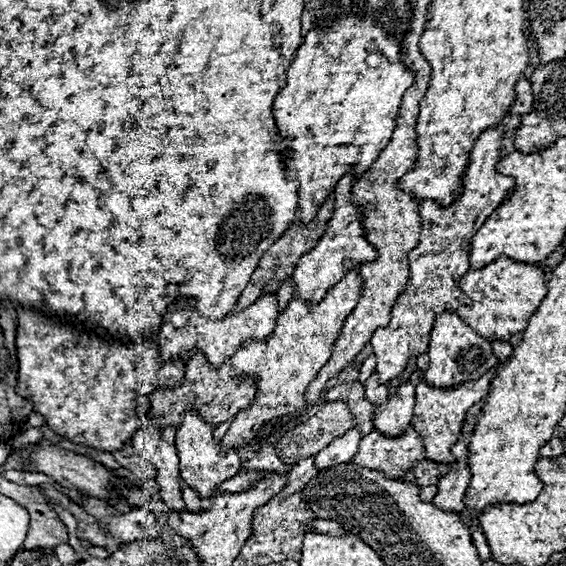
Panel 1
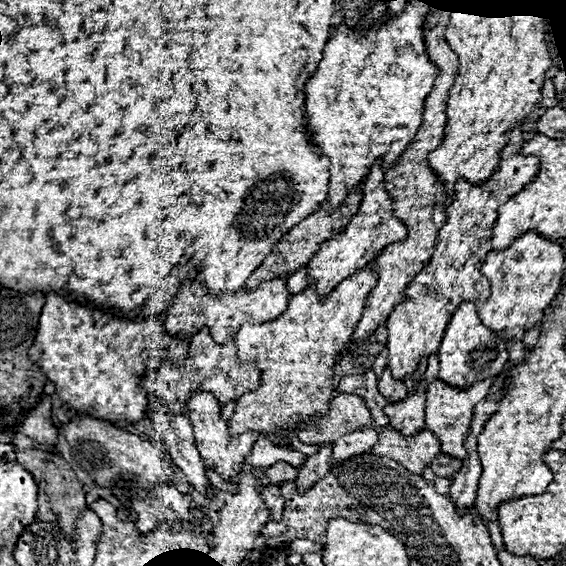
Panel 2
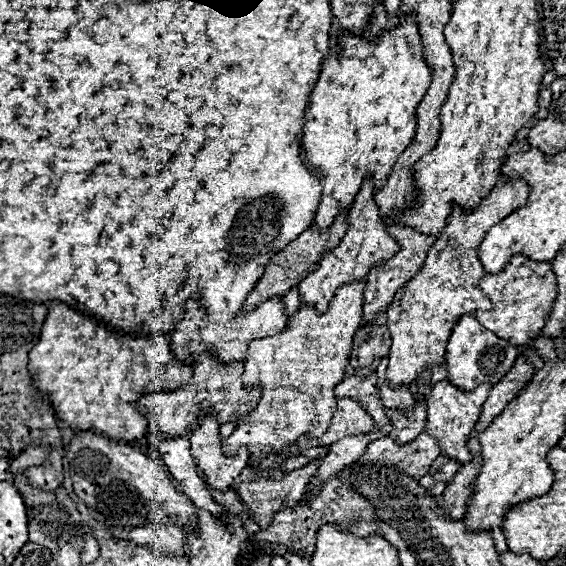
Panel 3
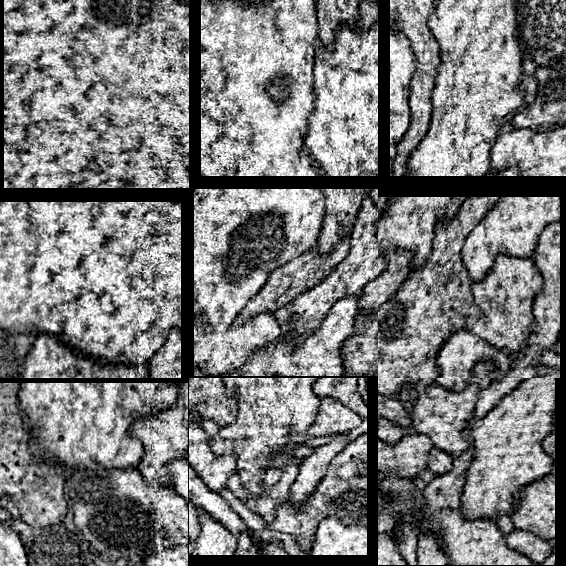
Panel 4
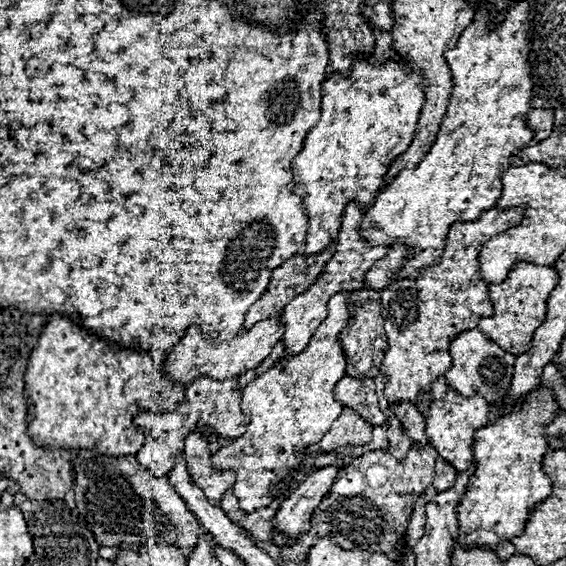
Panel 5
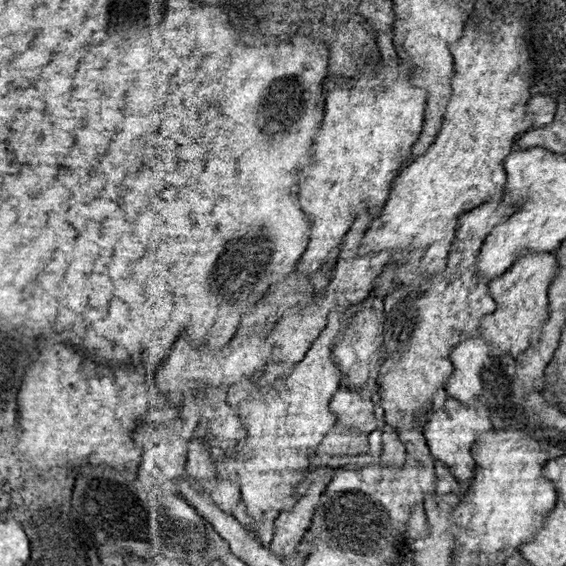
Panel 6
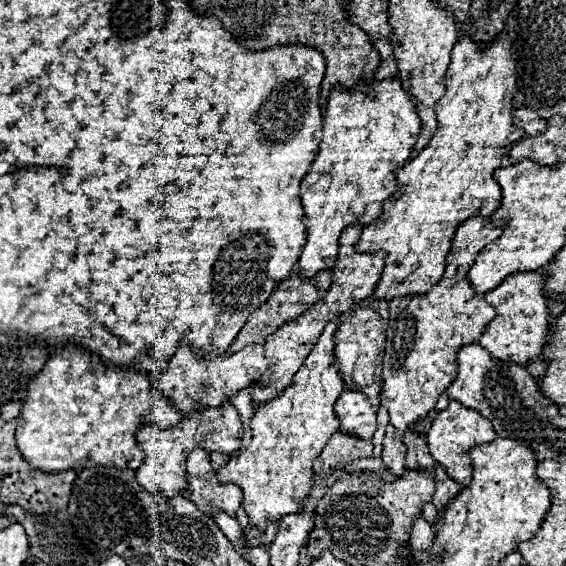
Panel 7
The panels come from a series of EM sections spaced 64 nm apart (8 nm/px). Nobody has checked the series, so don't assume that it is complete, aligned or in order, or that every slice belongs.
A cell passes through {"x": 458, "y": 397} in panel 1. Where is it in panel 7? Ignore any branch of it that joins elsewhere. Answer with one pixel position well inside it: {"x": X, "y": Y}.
{"x": 458, "y": 429}

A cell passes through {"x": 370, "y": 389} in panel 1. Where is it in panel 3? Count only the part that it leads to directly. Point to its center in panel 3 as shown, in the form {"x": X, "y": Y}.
{"x": 394, "y": 399}

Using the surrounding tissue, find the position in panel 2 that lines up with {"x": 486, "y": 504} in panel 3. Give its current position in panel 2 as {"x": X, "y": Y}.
{"x": 486, "y": 506}

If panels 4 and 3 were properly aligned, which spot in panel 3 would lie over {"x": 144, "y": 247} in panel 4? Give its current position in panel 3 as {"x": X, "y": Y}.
{"x": 159, "y": 234}

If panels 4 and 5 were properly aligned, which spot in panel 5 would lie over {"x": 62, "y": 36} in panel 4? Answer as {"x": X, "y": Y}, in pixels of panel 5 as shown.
{"x": 95, "y": 16}

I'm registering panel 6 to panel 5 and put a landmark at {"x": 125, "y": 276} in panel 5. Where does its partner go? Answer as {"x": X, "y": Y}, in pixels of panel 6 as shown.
{"x": 118, "y": 279}

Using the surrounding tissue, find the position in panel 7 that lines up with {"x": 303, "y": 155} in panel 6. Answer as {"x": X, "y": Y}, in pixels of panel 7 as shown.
{"x": 303, "y": 150}

